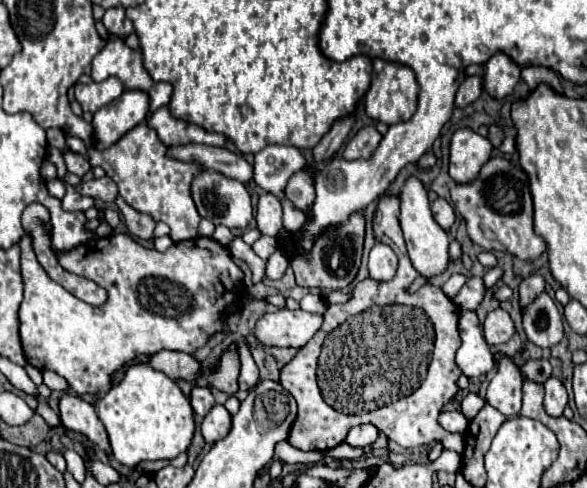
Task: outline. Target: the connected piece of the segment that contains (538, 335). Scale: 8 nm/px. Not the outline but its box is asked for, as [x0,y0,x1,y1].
[521,291,563,347]

